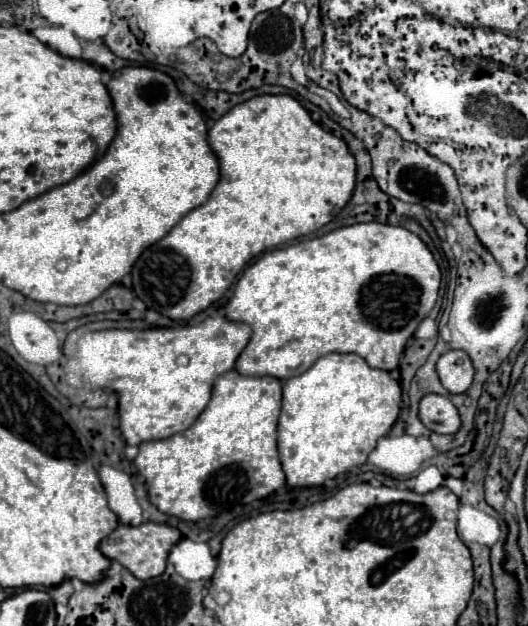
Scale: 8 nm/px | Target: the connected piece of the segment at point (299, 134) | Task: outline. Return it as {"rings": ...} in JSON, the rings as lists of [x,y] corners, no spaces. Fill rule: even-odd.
{"rings":[[[258,95],[222,115],[208,129],[208,143],[218,157],[220,181],[208,201],[190,211],[172,231],[148,247],[132,267],[132,289],[148,307],[174,321],[190,319],[218,301],[238,273],[262,251],[314,233],[330,223],[348,203],[356,185],[356,161],[340,137],[314,123],[290,95]]]}

